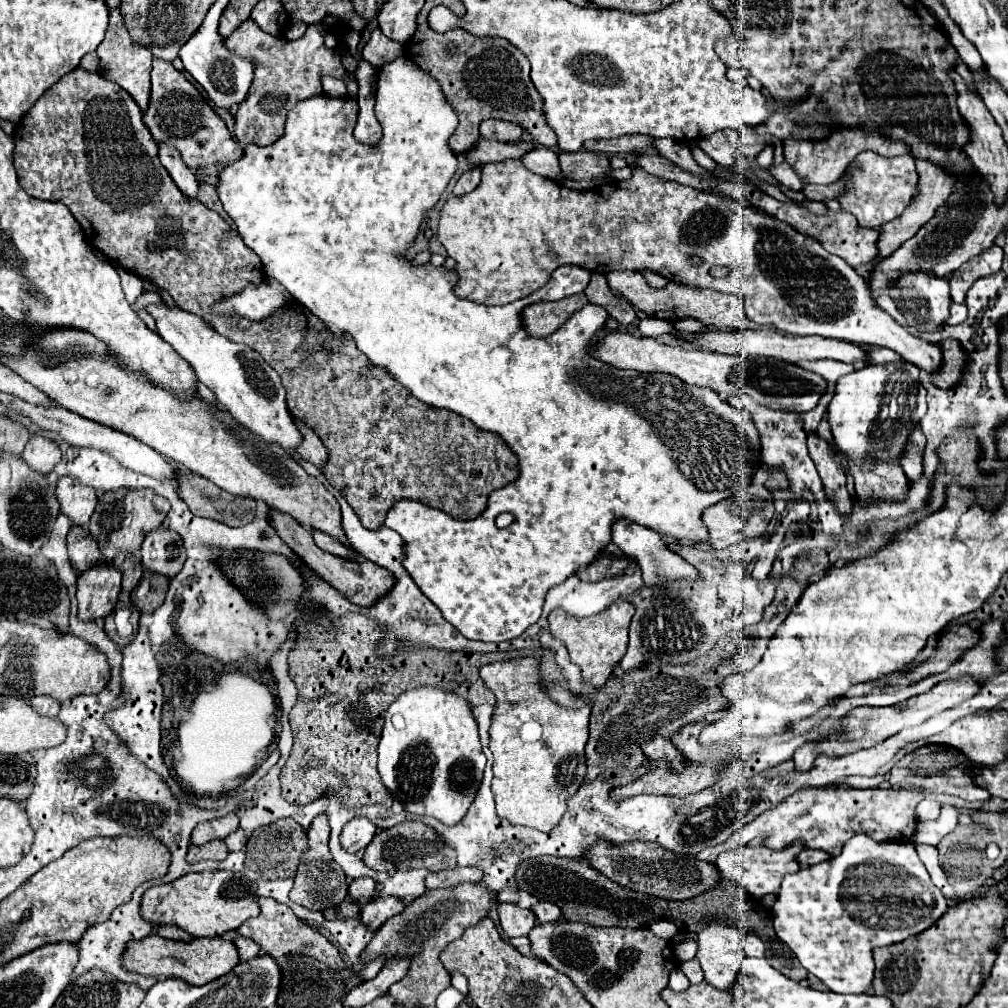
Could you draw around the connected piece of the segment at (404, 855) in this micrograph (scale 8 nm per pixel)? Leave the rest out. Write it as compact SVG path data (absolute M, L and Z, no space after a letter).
M408 821L384 831L378 831L370 845L364 849L362 861L372 871L408 871L424 867L430 871L444 871L456 867L456 853L434 833L432 827L426 827L420 821Z

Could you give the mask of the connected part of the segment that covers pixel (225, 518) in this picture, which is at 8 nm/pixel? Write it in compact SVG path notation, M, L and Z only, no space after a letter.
M182 471L180 497L194 515L216 519L230 527L246 525L256 517L254 499L230 495L218 489L214 483L190 471Z

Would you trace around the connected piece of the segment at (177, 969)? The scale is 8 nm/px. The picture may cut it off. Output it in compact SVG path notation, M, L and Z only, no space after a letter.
M148 935L140 941L130 941L126 945L126 951L122 955L122 965L130 973L140 973L144 977L156 977L156 979L170 979L178 977L190 985L206 985L222 975L226 975L232 967L238 965L238 955L234 949L234 943L222 937L210 937L210 939L192 939L190 943L178 943L170 939L162 939L158 935Z

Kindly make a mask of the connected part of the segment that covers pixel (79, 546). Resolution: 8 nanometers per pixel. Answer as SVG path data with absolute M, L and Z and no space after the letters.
M70 529L68 533L68 555L72 569L80 575L86 569L92 569L98 563L98 545L90 541L90 533L84 529Z

